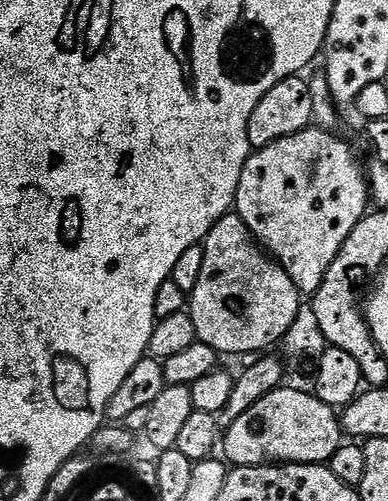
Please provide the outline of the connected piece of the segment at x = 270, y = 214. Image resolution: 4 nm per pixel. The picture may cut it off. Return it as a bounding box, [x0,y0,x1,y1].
[236,127,372,295]

